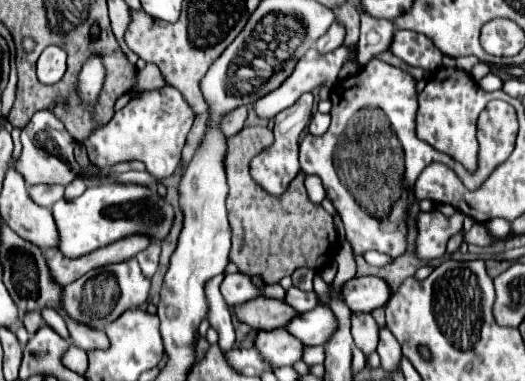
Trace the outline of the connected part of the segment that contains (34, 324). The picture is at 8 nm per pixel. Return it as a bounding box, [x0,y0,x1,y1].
[22,312,44,334]

